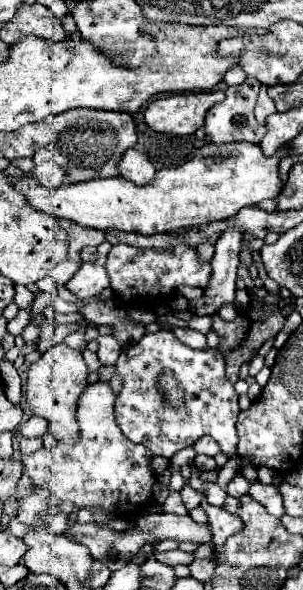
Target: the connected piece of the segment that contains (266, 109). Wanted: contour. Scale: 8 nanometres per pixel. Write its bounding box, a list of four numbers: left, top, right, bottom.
[256,87,276,125]

